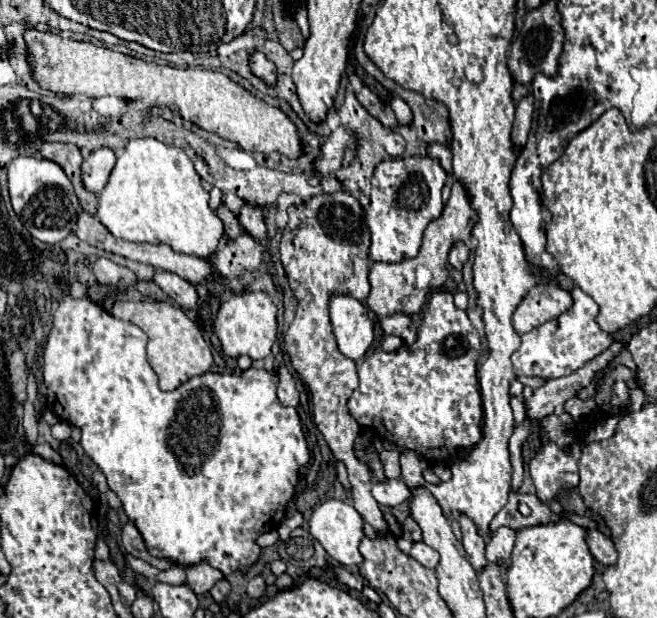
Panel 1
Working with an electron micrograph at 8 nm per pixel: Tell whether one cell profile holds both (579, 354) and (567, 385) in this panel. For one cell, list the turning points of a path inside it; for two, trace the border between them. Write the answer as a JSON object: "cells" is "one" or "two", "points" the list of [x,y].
{"cells":"two","points":[[545,381],[568,376],[568,374],[579,370],[590,362],[592,358],[604,352],[613,342]]}

